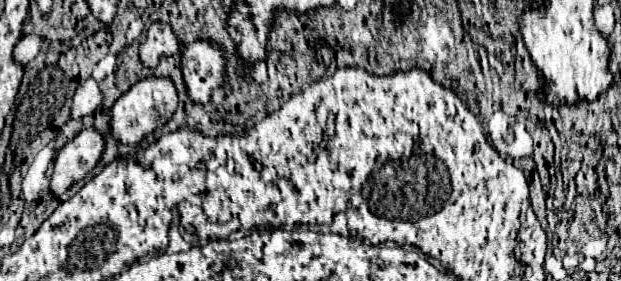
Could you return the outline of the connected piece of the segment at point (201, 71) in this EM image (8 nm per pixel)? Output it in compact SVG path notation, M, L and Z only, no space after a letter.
M205 40L189 44L181 54L181 72L189 100L195 104L205 104L211 90L223 84L223 50L215 44L205 44Z

